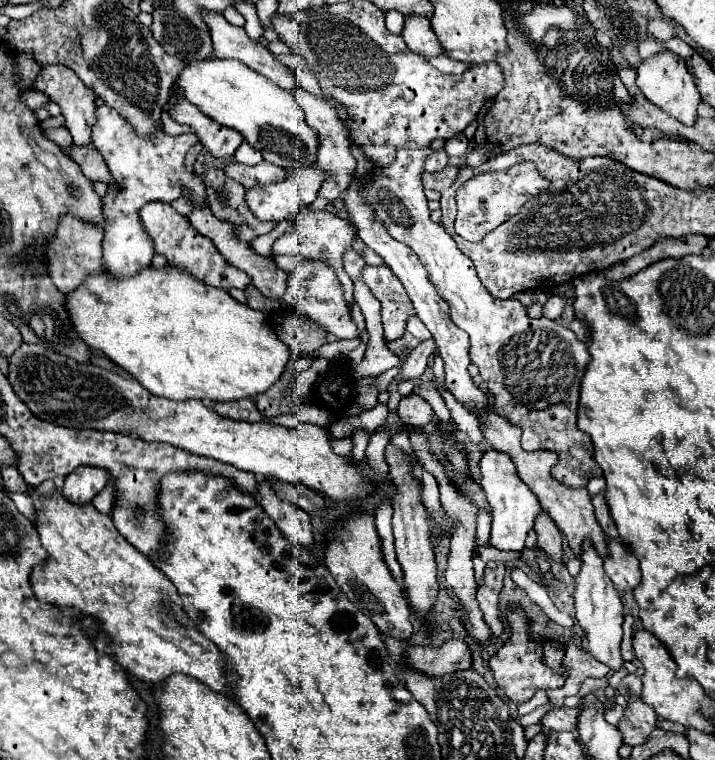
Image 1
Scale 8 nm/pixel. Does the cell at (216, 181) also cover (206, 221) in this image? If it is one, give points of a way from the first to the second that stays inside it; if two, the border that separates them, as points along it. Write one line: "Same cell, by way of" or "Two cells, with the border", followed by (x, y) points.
Two cells, with the border (207, 207), (210, 207), (210, 210), (220, 220), (228, 221), (228, 224), (235, 225), (235, 235), (241, 241), (251, 245)

